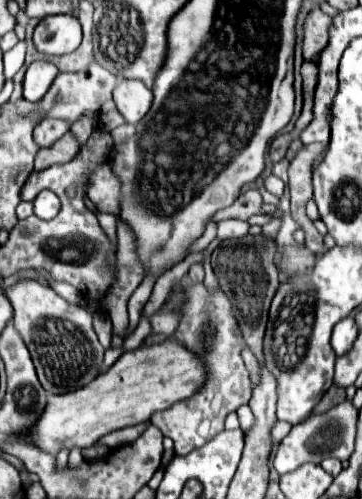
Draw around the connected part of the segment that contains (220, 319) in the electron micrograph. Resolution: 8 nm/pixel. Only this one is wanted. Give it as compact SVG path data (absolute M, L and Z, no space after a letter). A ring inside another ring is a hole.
M185 284L183 288L187 304L183 308L181 324L173 336L205 360L205 364L209 366L209 380L189 400L177 402L169 410L155 412L151 416L151 424L155 424L163 432L163 436L169 436L175 442L177 456L185 456L215 438L223 430L225 416L237 410L241 404L247 404L251 398L251 378L241 358L243 336L231 312L231 302L219 290L215 294L209 294L203 284Z

